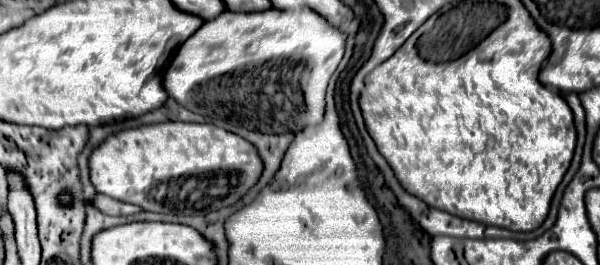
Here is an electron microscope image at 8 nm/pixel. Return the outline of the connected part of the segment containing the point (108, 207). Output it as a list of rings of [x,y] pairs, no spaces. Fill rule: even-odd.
[[[97,195],[95,201],[93,201],[95,207],[99,207],[103,213],[107,215],[135,215],[135,213],[141,213],[143,209],[137,207],[137,205],[131,205],[131,203],[123,203],[123,201],[117,201],[117,199],[111,199],[107,195]]]

